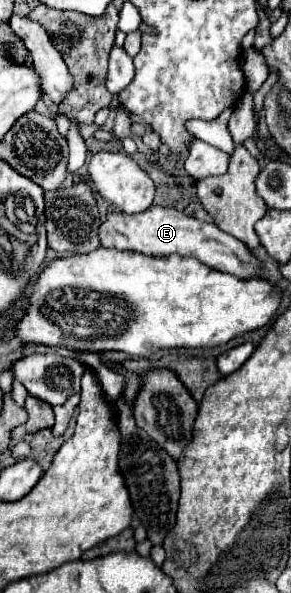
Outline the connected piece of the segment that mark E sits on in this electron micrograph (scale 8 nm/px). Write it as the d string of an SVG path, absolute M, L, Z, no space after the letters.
M151 206L147 208L147 212L141 212L139 216L127 216L125 212L111 210L107 214L107 220L99 228L99 238L101 238L101 246L117 248L117 250L133 250L153 256L169 256L169 254L193 256L213 270L227 272L239 278L255 278L263 274L261 272L263 268L257 262L257 258L237 238L219 230L211 222L201 222L169 206Z

